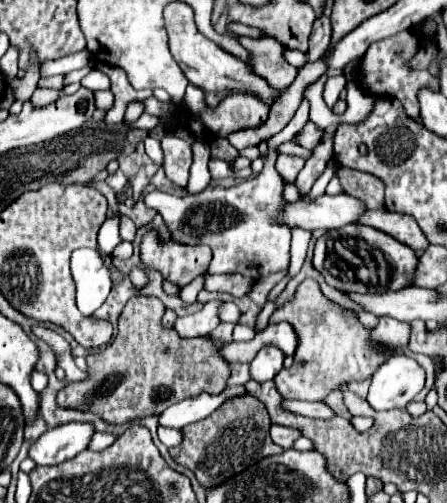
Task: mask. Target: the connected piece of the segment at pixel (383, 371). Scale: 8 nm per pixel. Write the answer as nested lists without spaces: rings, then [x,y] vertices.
[[[391,355],[375,373],[367,401],[375,411],[405,409],[425,385],[425,371],[405,355]]]

